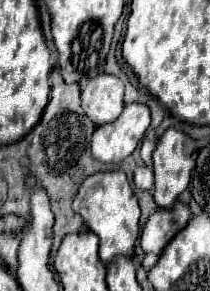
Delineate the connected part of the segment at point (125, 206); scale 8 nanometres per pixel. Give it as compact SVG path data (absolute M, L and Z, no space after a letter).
M121 170L99 172L85 178L73 200L73 210L85 220L85 226L99 236L99 258L105 264L109 264L115 256L133 256L135 242L139 238L141 210L129 180Z

